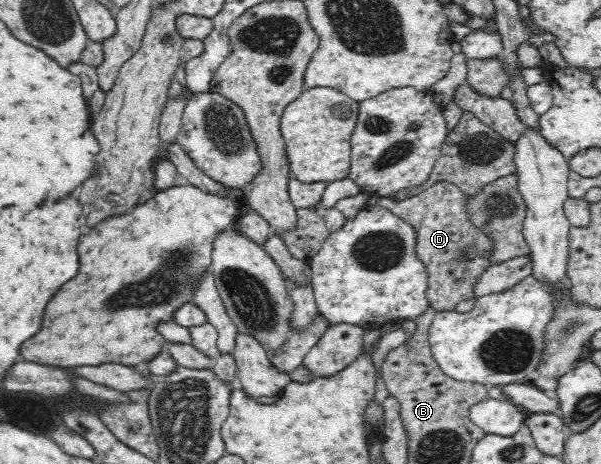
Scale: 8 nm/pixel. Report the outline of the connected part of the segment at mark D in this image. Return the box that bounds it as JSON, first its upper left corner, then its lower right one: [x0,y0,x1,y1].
[365,181,491,311]

